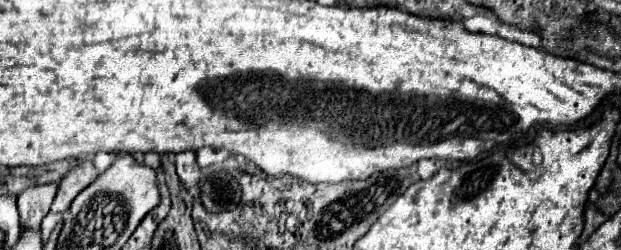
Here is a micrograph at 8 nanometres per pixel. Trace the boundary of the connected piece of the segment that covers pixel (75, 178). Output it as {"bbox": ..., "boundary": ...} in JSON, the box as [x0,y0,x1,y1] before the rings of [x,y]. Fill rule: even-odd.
{"bbox":[52,160,98,214],"boundary":[[[84,160],[74,170],[70,170],[58,186],[58,194],[54,198],[52,212],[66,214],[66,208],[68,208],[68,204],[72,204],[74,196],[78,196],[82,192],[82,188],[92,184],[92,180],[96,180],[96,176],[98,176],[98,172],[90,160]]]}

